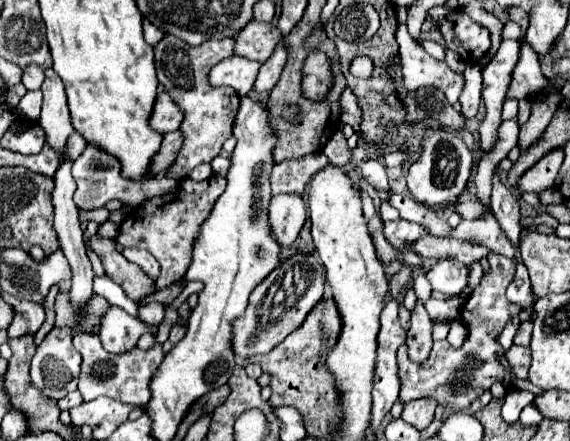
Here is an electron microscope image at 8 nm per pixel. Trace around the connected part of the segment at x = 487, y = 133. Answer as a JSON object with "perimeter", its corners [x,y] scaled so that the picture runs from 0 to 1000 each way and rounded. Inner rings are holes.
{"perimeter":[[[881,91],[870,127],[856,150],[846,154],[849,200],[846,227],[853,231],[853,263],[842,281],[842,336],[856,349],[874,317],[874,290],[881,281],[881,236],[888,209],[898,186],[898,159],[909,145],[912,95],[909,91]]]}

